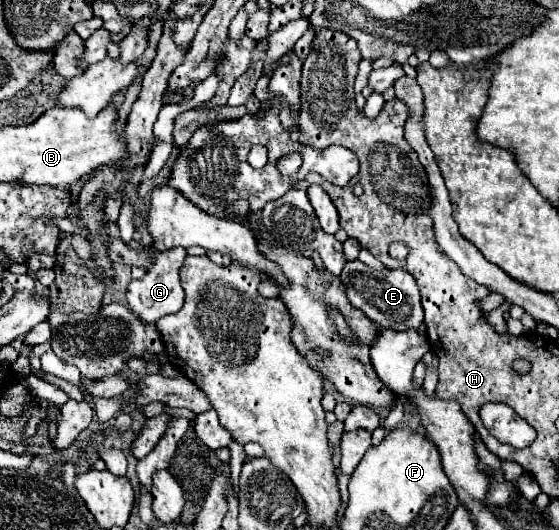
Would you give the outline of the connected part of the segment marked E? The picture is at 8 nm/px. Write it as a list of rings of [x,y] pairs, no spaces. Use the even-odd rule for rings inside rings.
[[[354,260],[354,262],[346,262],[340,280],[350,304],[362,310],[378,326],[392,330],[408,330],[408,328],[416,330],[422,324],[424,310],[420,304],[420,290],[418,284],[414,282],[414,276],[410,276],[410,272],[388,270],[386,274],[376,274],[376,270],[372,270],[370,266],[362,264],[360,260]]]

